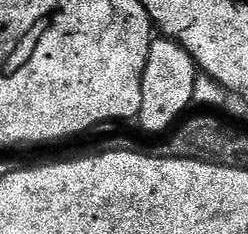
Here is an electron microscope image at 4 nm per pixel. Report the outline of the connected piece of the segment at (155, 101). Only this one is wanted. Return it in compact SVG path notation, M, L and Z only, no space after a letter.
M167 37L153 38L150 57L146 63L146 73L142 79L142 105L138 123L148 131L167 132L175 128L181 116L189 110L187 107L193 106L197 76L196 60L181 43Z

